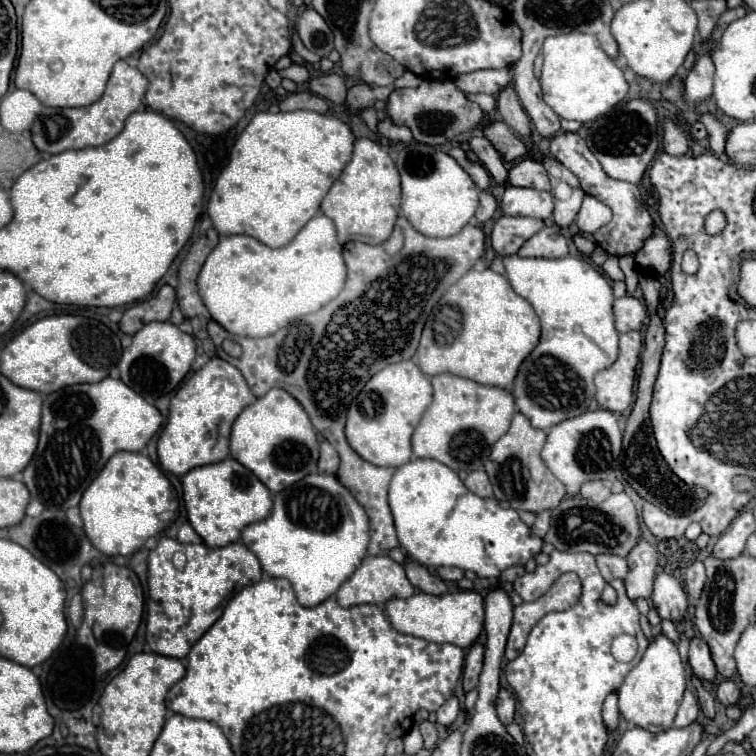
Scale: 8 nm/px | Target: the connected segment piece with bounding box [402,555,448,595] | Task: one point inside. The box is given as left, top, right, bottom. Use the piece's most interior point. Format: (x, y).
(422, 578)

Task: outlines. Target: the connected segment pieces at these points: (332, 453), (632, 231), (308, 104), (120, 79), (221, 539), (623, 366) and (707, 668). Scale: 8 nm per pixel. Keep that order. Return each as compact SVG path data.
M322 441L322 445L320 445L318 471L320 471L320 473L330 473L330 475L334 475L334 473L338 471L338 465L340 465L340 459L338 459L336 449L334 449L330 443Z
M560 133L560 135L552 137L550 139L550 153L566 169L570 169L580 179L580 185L582 185L584 193L596 197L602 203L608 203L608 207L612 209L612 213L614 213L612 221L594 233L596 245L602 247L608 255L616 255L616 257L634 255L636 251L640 251L642 245L644 245L644 241L654 235L654 219L650 217L646 205L642 205L640 189L636 185L632 185L632 183L626 183L626 181L618 181L618 179L608 177L602 171L598 159L586 147L586 141L578 133Z
M302 91L302 93L292 93L288 95L282 103L280 103L280 109L282 111L296 111L296 109L310 109L310 111L316 111L316 113L322 113L326 115L328 113L328 103L310 93L310 91Z
M118 61L112 69L104 95L96 103L92 103L88 107L78 107L78 109L44 107L30 129L32 143L36 145L38 151L48 153L48 155L56 155L66 149L84 149L84 147L106 145L110 139L114 139L122 131L128 115L145 110L145 95L148 87L148 79L136 67L130 67L126 61Z
M232 457L188 471L182 477L182 491L188 521L208 547L226 547L228 543L238 541L242 529L266 519L272 507L272 493L268 487Z
M628 331L620 335L620 355L616 363L594 375L594 400L598 409L624 411L632 403L640 347L642 337L638 331Z
M694 637L690 641L690 659L688 659L694 675L702 681L708 681L708 683L714 683L716 681L716 665L712 661L712 655L710 655L710 647L706 647L706 641L700 639L700 637Z

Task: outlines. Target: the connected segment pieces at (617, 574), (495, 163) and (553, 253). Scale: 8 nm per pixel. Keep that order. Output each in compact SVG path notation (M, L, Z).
M598 555L596 563L598 563L598 569L600 569L600 573L602 573L602 577L606 581L624 579L626 577L628 565L626 565L626 559L622 559L622 557L616 557L616 555Z
M484 135L472 137L472 139L470 139L470 147L472 147L472 151L478 155L480 163L488 169L490 177L492 177L500 187L506 187L508 171L506 171L504 159L502 159L502 155L496 151L496 147L494 147Z
M544 227L538 231L538 235L530 237L522 251L518 251L520 257L544 257L544 259L558 259L568 255L568 241L558 231L558 227Z

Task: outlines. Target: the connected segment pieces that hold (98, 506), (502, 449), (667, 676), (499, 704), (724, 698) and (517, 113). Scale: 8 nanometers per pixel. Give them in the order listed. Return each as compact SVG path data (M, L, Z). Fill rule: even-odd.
M120 451L110 457L110 463L100 471L100 477L90 483L80 501L80 517L84 521L84 531L92 545L104 555L132 555L146 543L148 537L158 536L176 517L179 498L168 481L168 477L142 453Z
M516 413L508 433L498 439L498 443L492 447L488 461L484 463L494 487L494 497L500 503L516 511L532 511L538 515L542 511L554 509L564 499L566 489L562 489L562 483L550 473L550 469L540 457L544 443L546 433L542 429L534 429L522 413Z
M658 635L648 645L640 663L626 675L622 687L618 689L620 715L636 727L642 727L650 733L662 733L672 727L686 685L685 666L680 661L676 645L666 635Z
M500 689L498 699L496 699L496 713L498 719L504 725L510 725L514 721L514 711L516 711L516 699L512 697L512 693L508 689Z
M726 679L726 681L722 681L722 683L718 685L716 697L718 697L718 701L720 701L722 705L728 707L728 705L736 705L736 703L742 699L742 691L740 691L740 687L738 687L734 681Z
M506 87L500 95L498 95L498 111L504 119L504 123L518 133L520 137L528 139L532 135L532 127L530 127L530 117L526 115L526 111L522 109L518 95L512 87Z

